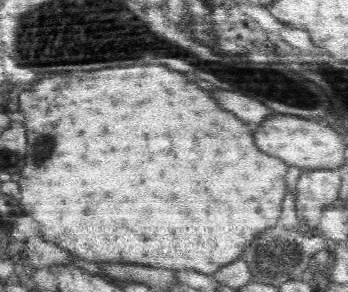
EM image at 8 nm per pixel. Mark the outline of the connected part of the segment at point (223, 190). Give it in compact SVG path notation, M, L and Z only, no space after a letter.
M130 65L130 67L112 67L112 69L92 71L92 73L86 73L84 77L58 75L58 77L54 77L54 79L42 79L42 81L38 81L30 91L24 90L20 93L20 97L18 98L20 101L20 109L17 118L24 121L22 125L25 128L26 133L28 133L26 165L24 165L22 173L19 173L22 177L20 177L17 182L20 189L20 193L18 193L17 197L19 199L21 213L30 215L30 217L38 223L41 230L40 237L44 241L56 244L58 247L69 251L69 254L74 257L83 259L88 263L135 263L136 265L147 265L148 267L165 267L166 269L171 270L177 269L177 271L180 271L180 269L192 269L200 273L205 273L206 275L213 275L220 269L220 267L224 267L224 265L228 265L228 263L238 260L242 256L242 253L246 251L246 247L258 237L260 232L275 227L278 224L282 209L282 201L284 201L284 197L286 197L287 190L284 176L290 165L288 165L282 158L276 157L274 154L266 155L266 152L262 153L262 150L258 151L259 148L254 145L254 139L252 139L252 133L254 133L256 125L254 125L254 123L244 123L244 121L236 119L234 115L230 115L230 113L218 109L218 105L212 101L210 93L198 89L194 83L188 83L188 81L186 81L186 75L182 75L182 73L176 73L176 71L172 71L172 69L164 67L164 65Z

